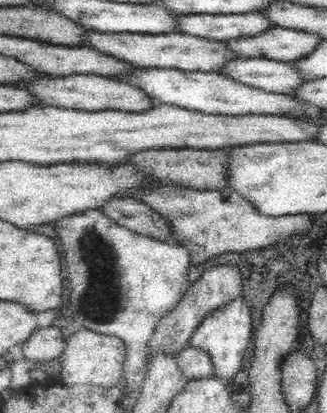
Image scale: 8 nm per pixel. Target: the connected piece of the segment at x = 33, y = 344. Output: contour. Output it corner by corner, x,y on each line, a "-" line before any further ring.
38,326
24,342
20,345
23,357
43,364
55,361
66,349
66,340
57,326

